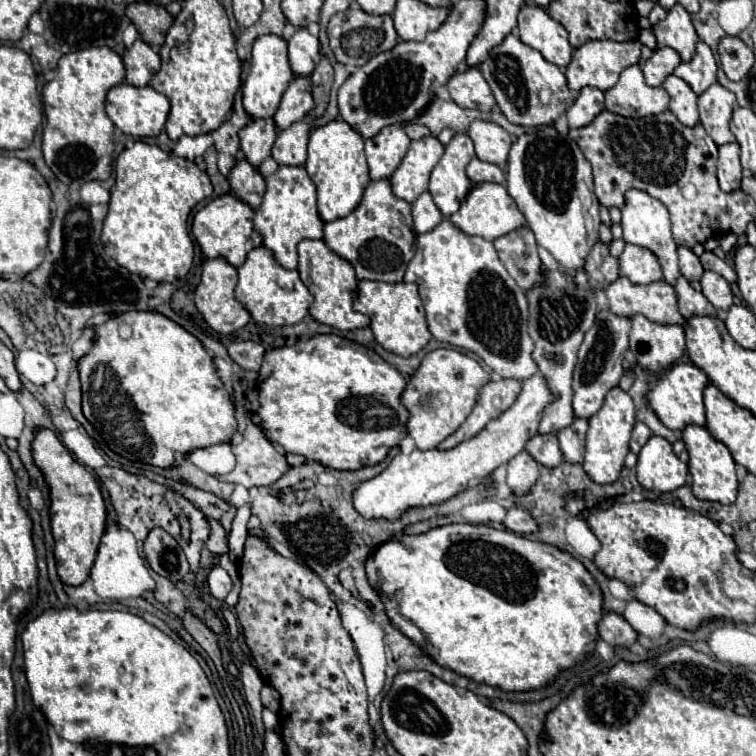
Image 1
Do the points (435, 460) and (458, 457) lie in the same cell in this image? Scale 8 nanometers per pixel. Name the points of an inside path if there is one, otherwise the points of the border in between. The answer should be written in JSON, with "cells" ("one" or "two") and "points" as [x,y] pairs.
{"cells":"one","points":[[447,465]]}

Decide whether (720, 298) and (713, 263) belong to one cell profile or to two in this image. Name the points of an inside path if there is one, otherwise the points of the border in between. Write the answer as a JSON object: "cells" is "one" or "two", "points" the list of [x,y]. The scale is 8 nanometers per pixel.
{"cells":"two","points":[[704,270],[712,270],[713,272],[720,274],[723,278],[725,278],[725,280],[727,280],[727,282],[730,282],[732,285]]}

